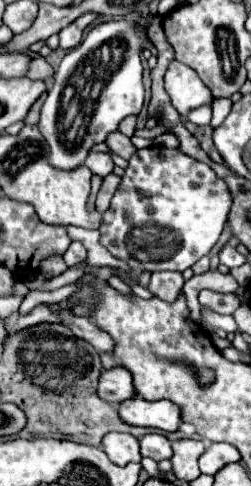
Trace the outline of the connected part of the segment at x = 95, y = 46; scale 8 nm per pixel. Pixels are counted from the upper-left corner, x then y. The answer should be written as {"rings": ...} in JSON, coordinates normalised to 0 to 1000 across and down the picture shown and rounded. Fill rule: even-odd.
{"rings":[[[586,33],[578,49],[522,49],[506,41],[402,45],[371,53],[331,86],[251,119],[235,144],[219,148],[219,177],[187,193],[147,255],[195,300],[187,325],[211,346],[315,346],[371,296],[418,292],[442,272],[466,272],[466,259],[498,239],[562,230],[578,181],[554,107],[594,91],[570,58],[586,58],[610,37],[618,33]],[[267,177],[299,181],[299,198],[259,222],[243,218],[243,193]]]}

